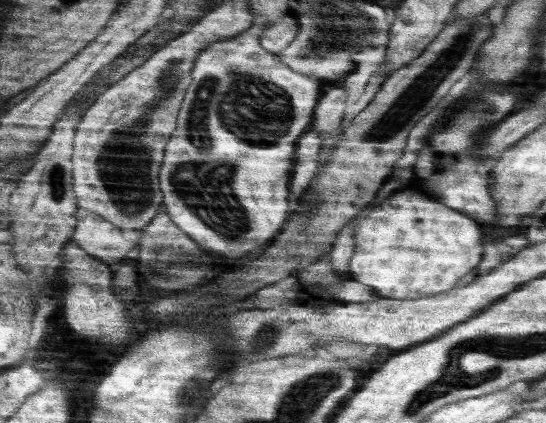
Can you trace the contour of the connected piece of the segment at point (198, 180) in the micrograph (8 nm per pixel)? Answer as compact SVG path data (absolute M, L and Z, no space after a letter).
M250 30L216 41L200 51L191 76L177 128L168 141L159 172L162 204L166 205L172 222L192 240L230 258L242 258L256 248L272 246L282 232L290 210L288 178L294 170L296 146L312 124L321 79L296 74L284 63L276 62L276 54L264 49L258 33Z

